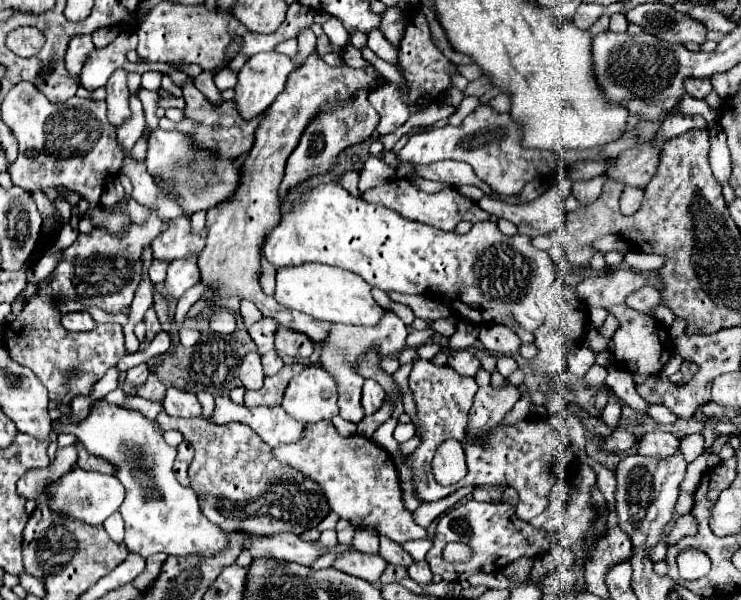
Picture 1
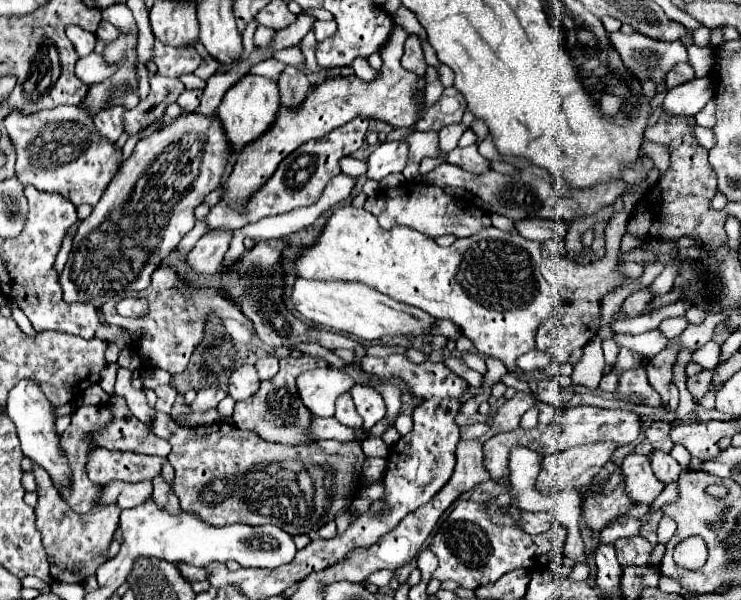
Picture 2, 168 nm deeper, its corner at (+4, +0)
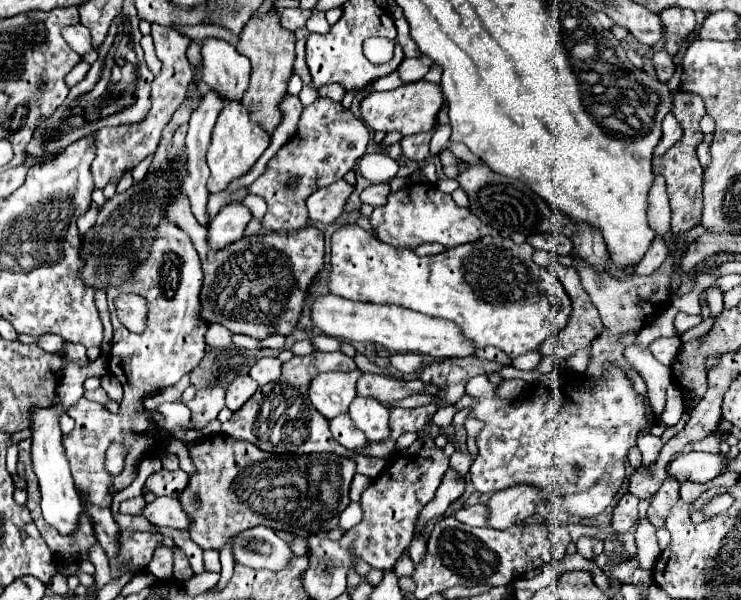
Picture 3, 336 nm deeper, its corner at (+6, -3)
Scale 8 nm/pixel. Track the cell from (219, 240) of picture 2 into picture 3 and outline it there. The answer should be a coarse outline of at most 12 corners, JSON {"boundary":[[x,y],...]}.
{"boundary":[[229,204],[209,224],[209,246],[243,236],[251,210]]}

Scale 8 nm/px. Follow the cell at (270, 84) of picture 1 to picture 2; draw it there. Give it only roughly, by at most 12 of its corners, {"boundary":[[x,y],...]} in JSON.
{"boundary":[[245,75],[217,115],[239,151],[275,121],[277,81]]}

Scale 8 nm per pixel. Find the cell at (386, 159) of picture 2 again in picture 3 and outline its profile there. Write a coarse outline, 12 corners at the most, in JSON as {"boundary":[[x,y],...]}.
{"boundary":[[339,180],[311,196],[311,220],[335,224],[353,186]]}

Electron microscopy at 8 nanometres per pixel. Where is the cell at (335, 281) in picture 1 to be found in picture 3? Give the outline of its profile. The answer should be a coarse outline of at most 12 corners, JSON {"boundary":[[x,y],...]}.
{"boundary":[[329,294],[311,318],[327,336],[401,354],[469,358],[455,322]]}

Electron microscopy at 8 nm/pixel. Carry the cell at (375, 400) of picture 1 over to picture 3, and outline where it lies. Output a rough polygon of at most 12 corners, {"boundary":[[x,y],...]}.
{"boundary":[[357,396],[349,416],[369,442],[389,440],[389,408]]}

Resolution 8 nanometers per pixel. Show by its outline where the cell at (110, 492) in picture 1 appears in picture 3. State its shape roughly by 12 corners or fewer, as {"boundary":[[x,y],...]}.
{"boundary":[[155,498],[143,508],[153,526],[189,530],[177,498]]}

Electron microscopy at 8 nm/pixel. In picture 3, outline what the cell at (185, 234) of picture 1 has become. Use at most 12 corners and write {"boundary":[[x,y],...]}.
{"boundary":[[319,97],[249,186],[263,228],[295,232],[317,184],[365,154],[369,130]]}

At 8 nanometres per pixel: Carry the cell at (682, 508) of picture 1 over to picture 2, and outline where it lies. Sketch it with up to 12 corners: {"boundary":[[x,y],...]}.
{"boundary":[[671,517],[659,521],[659,543],[667,543],[675,533]]}

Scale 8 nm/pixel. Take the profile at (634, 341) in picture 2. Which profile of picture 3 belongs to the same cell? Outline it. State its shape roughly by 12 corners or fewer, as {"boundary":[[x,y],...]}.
{"boundary":[[661,338],[651,346],[651,354],[665,366],[681,348],[679,338]]}

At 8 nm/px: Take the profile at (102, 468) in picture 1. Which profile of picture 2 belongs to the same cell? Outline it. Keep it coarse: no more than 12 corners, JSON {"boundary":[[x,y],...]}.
{"boundary":[[97,447],[87,475],[97,485],[111,479],[153,479],[165,459]]}

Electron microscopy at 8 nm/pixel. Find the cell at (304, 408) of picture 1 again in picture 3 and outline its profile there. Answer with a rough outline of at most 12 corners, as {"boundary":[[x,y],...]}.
{"boundary":[[353,372],[319,374],[309,386],[313,406],[333,420],[357,396]]}

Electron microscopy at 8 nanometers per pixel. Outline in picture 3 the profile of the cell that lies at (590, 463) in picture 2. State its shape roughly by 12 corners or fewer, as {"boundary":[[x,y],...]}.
{"boundary":[[507,488],[487,502],[487,526],[507,530],[531,516],[533,488]]}

